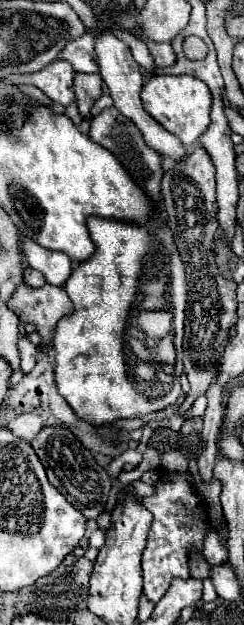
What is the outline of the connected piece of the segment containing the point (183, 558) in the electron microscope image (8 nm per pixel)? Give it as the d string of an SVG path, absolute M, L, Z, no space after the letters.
M160 471L160 481L156 485L156 495L144 497L142 505L154 515L148 545L142 553L142 577L144 577L144 595L156 603L168 589L174 577L186 579L188 577L188 549L196 547L202 549L202 539L206 531L206 511L202 499L190 489L184 475L164 473Z

